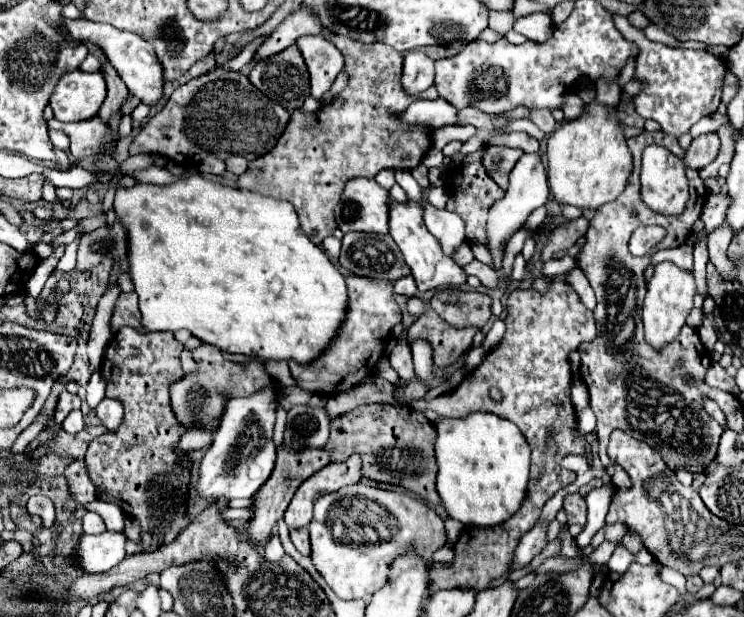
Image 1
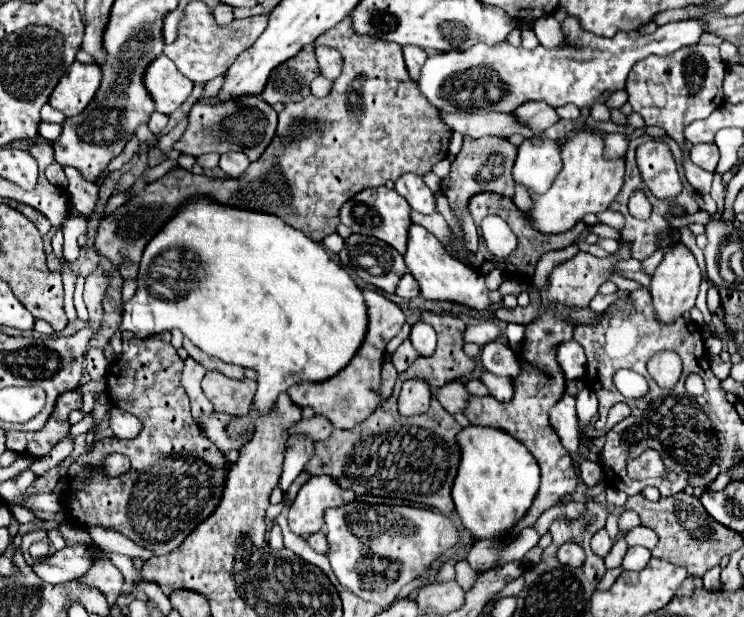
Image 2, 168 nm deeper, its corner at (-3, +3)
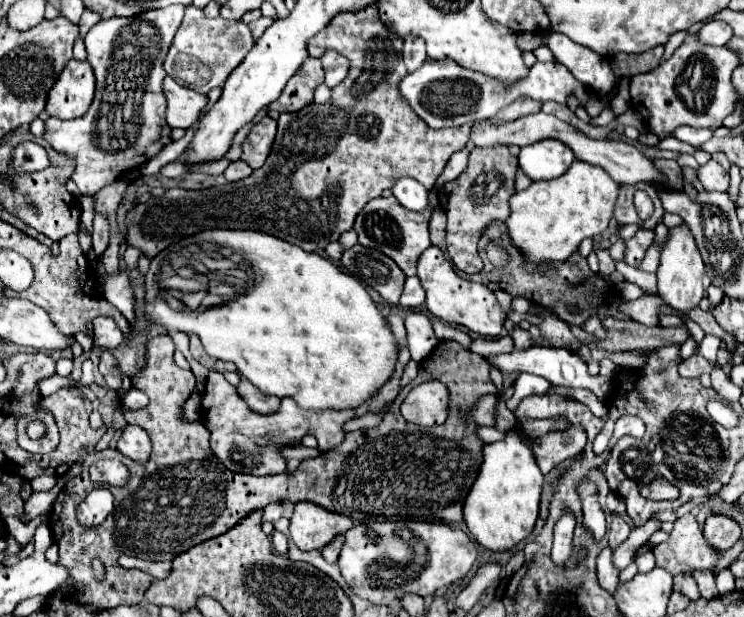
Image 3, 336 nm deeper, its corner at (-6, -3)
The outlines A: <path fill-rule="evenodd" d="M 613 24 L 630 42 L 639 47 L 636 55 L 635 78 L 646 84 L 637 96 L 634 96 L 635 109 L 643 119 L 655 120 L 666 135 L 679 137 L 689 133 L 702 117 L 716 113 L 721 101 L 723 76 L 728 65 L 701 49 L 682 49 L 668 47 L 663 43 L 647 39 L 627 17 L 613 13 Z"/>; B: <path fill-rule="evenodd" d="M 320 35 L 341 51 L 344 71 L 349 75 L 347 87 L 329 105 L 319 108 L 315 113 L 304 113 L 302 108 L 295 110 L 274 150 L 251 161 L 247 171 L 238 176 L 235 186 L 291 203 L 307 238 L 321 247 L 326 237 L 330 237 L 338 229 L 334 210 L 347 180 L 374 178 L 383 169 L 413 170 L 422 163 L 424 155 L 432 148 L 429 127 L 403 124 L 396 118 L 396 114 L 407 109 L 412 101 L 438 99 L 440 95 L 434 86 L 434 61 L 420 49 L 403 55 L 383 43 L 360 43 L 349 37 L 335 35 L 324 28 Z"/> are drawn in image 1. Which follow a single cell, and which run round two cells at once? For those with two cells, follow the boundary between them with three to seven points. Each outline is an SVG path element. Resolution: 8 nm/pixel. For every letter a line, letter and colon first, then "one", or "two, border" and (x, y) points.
A: one
B: two, border (404, 55), (400, 76), (402, 88), (412, 95), (418, 94), (433, 85)

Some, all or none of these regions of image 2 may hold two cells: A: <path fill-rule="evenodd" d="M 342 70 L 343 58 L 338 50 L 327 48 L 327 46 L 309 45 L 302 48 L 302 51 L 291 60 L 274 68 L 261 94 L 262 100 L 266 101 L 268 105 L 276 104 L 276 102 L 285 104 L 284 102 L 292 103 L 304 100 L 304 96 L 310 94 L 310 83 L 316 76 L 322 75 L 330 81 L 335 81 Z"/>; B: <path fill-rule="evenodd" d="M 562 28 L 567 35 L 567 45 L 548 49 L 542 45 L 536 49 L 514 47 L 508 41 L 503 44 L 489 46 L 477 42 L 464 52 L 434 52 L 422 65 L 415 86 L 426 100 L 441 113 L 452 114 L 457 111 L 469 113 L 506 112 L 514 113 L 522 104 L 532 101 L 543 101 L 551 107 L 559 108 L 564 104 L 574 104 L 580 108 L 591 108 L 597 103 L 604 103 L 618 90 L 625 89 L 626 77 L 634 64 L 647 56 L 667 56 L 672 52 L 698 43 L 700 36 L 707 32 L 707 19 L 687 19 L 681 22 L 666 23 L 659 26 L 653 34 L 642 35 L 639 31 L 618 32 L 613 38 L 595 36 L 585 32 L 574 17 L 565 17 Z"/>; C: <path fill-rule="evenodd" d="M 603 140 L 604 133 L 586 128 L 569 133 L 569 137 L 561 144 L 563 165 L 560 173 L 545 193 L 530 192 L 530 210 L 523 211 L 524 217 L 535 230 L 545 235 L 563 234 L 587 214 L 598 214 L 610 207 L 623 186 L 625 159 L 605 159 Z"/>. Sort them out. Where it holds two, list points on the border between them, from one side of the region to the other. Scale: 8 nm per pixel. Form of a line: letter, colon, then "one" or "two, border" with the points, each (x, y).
A: two, border (315, 47), (314, 52), (320, 74)
B: one
C: one

